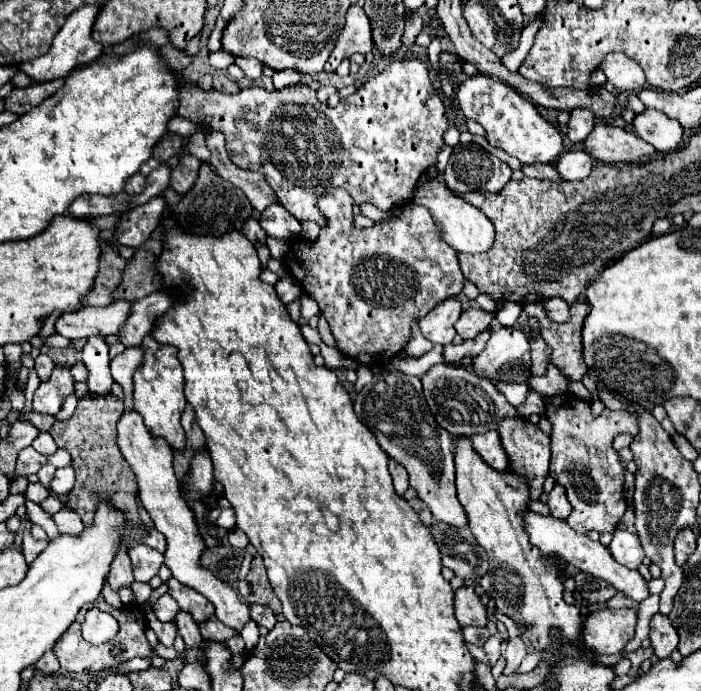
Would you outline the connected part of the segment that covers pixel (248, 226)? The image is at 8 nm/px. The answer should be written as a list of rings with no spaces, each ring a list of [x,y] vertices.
[[[251,216],[243,226],[241,226],[241,232],[251,240],[251,242],[265,242],[265,230],[259,226],[259,222]]]

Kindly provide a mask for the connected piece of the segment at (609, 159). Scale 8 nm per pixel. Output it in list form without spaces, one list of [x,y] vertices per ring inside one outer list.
[[[597,124],[593,132],[583,140],[585,150],[599,162],[619,164],[619,162],[639,162],[655,154],[655,148],[643,142],[633,132],[613,126]]]

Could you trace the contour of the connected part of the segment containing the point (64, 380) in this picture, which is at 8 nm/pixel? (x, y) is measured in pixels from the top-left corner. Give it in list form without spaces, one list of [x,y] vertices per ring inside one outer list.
[[[55,366],[53,374],[49,380],[39,382],[35,394],[33,394],[33,404],[31,412],[41,412],[41,414],[57,414],[61,410],[61,404],[65,396],[73,394],[73,378],[69,368],[65,366]]]

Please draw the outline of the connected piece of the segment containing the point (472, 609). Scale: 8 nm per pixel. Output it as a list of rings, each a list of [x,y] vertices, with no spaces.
[[[461,586],[455,590],[455,618],[461,626],[485,626],[487,610],[481,606],[481,598],[473,586]]]

